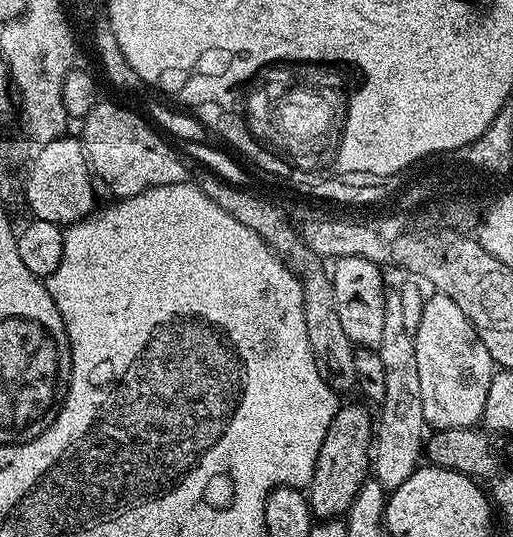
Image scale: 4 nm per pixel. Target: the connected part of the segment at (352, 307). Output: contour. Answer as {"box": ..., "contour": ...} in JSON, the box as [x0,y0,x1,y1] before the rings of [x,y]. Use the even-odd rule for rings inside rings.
{"box":[330,255,386,349],"contour":[[[357,255],[335,260],[330,267],[330,278],[334,289],[334,305],[338,305],[338,317],[342,321],[342,329],[346,329],[346,337],[357,348],[376,349],[382,341],[382,325],[386,322],[386,286],[381,264]]]}

